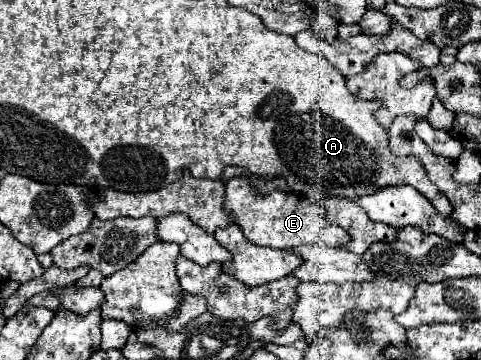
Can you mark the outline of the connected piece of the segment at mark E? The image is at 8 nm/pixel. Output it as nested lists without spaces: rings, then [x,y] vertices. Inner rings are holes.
[[[234,177],[226,183],[224,209],[232,215],[234,223],[244,231],[244,237],[254,245],[266,245],[272,249],[290,249],[308,243],[326,243],[326,245],[338,243],[338,239],[334,239],[336,231],[332,231],[326,221],[324,209],[320,209],[312,199],[282,191],[274,191],[266,197],[260,197],[254,189],[250,189],[248,181],[242,177]]]

